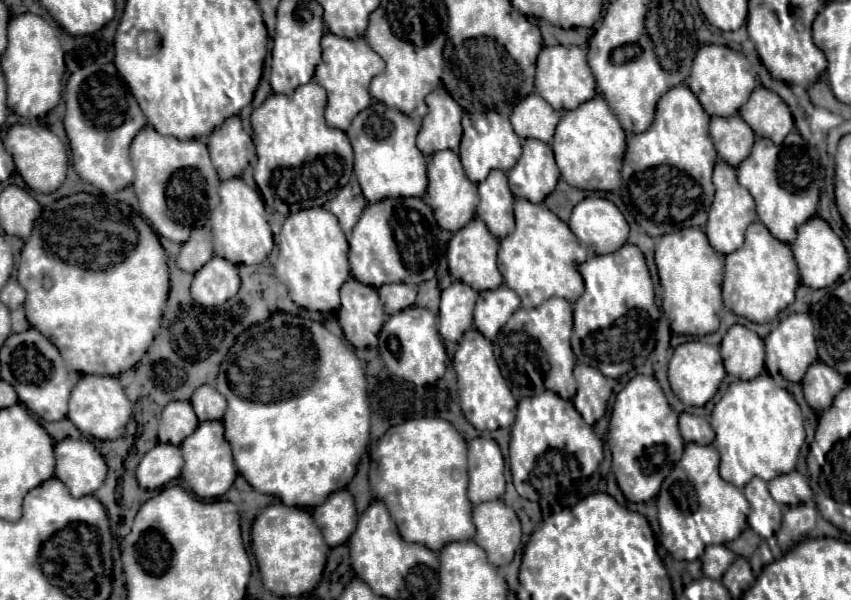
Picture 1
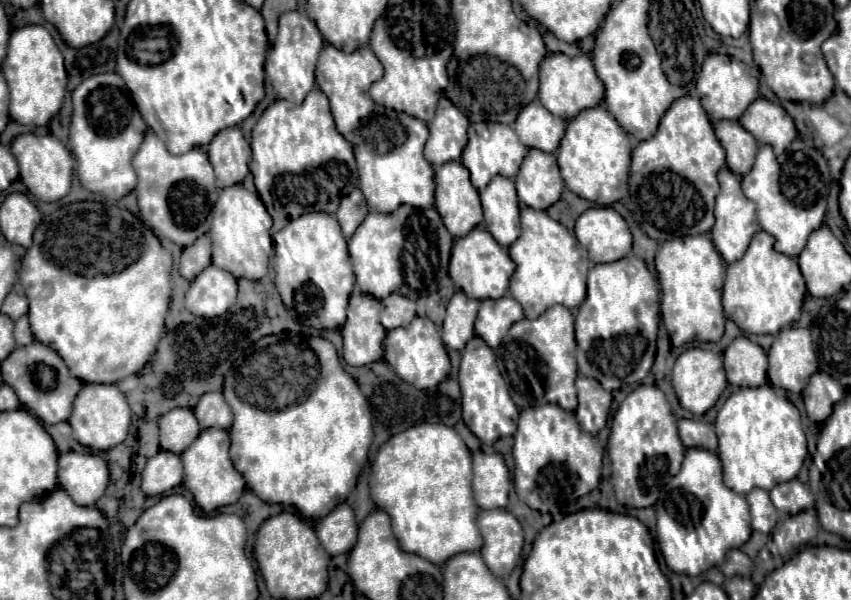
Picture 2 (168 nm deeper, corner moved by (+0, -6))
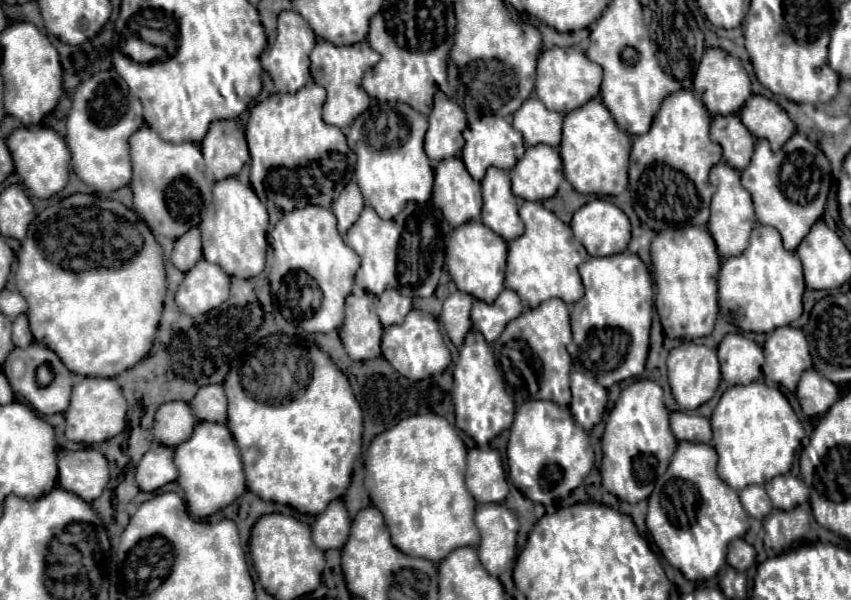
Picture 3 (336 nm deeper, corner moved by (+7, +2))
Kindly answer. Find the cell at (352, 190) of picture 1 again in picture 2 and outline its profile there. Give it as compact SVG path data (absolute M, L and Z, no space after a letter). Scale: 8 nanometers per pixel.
M352 189L340 203L338 211L336 211L336 219L342 227L342 235L344 239L350 239L356 231L356 227L364 221L364 217L368 215L368 205L364 203L364 195L360 189Z

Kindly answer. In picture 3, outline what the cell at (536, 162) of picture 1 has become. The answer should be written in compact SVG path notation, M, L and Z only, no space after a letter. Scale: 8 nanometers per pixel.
M533 145L511 171L513 193L525 201L543 201L557 193L563 167L557 147Z

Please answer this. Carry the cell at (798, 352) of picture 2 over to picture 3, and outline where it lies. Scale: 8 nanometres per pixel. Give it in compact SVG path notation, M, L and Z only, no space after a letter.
M777 327L767 335L763 345L765 365L769 369L769 379L795 391L799 377L805 369L811 369L809 343L801 329L797 327Z

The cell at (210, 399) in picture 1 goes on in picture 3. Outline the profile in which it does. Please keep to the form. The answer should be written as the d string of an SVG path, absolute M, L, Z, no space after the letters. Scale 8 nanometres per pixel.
M223 385L201 387L189 405L199 421L215 421L215 423L227 421L227 399Z

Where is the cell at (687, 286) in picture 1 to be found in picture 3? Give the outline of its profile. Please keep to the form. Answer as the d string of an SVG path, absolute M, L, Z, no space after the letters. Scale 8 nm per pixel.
M681 227L677 231L657 233L651 243L653 279L657 285L655 307L663 331L671 339L707 337L713 331L717 307L717 275L719 255L713 237L705 227Z

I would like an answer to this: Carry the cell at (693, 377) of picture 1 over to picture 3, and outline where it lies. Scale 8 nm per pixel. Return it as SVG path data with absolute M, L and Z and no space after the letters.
M685 341L679 347L671 349L669 359L667 359L667 375L669 375L669 383L673 389L675 401L683 409L697 409L699 405L709 401L719 387L721 371L719 371L717 351L709 349L705 345L695 345L691 341Z

